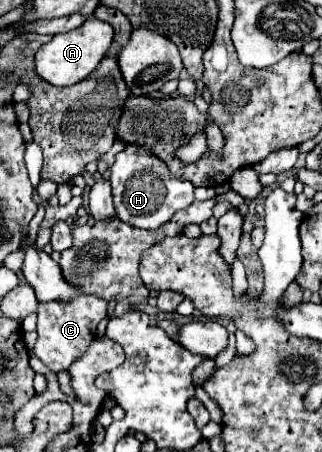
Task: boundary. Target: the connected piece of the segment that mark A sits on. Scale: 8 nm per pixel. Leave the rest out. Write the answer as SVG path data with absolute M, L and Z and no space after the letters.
M91 17L77 31L53 35L53 39L45 43L35 55L35 73L51 85L59 85L59 87L73 85L85 79L99 65L99 61L103 59L105 51L111 45L111 39L113 39L113 27L105 21L97 21Z

